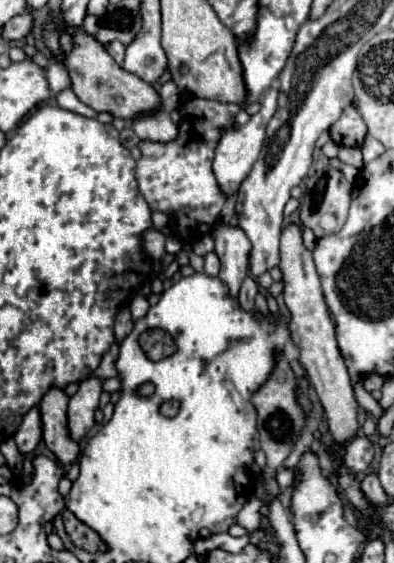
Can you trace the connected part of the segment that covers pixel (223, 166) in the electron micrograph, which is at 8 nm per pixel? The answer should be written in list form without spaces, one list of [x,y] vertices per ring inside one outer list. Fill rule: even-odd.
[[[272,86],[268,88],[266,96],[262,98],[262,108],[260,112],[252,114],[250,120],[246,124],[238,124],[238,126],[228,126],[220,132],[220,140],[216,144],[216,154],[214,154],[214,174],[216,174],[216,180],[218,180],[218,186],[220,190],[226,194],[226,196],[232,196],[240,182],[248,176],[248,172],[252,170],[252,164],[256,162],[258,154],[260,154],[260,148],[262,148],[262,142],[264,142],[264,136],[266,136],[266,126],[270,122],[270,118],[274,116],[276,112],[276,98],[278,98],[278,88]]]

